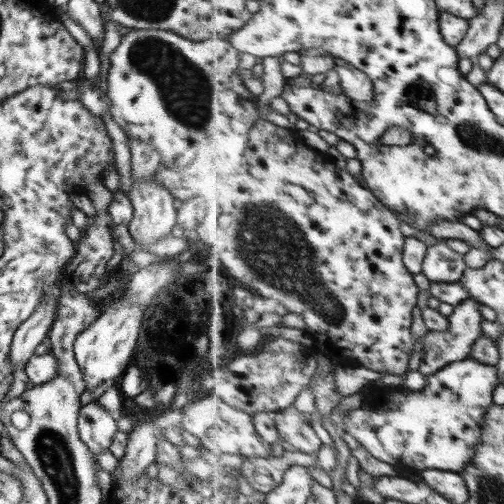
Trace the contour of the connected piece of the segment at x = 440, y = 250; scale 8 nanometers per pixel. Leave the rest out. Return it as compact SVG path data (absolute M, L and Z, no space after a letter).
M439 240L436 245L428 248L423 274L431 283L460 282L466 272L465 256L452 249L446 240Z

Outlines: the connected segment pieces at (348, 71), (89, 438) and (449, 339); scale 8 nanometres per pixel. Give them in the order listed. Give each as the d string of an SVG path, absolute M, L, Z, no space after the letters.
M342 58L335 59L335 70L341 78L341 86L345 87L347 93L356 100L373 102L377 98L377 91L370 75Z
M96 402L81 406L77 429L82 442L97 456L109 450L118 432L115 418Z
M476 299L466 300L464 303L455 307L455 312L450 316L452 329L446 332L430 331L426 336L426 356L423 357L421 372L429 376L435 375L439 370L446 368L449 364L458 360L471 358L472 349L476 341L484 335L484 314L482 314L481 303Z

